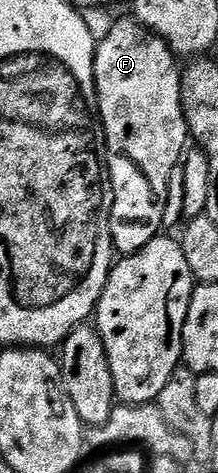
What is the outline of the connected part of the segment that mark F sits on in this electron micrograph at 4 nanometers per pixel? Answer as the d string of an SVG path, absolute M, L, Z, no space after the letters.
M134 18L116 19L108 37L99 42L95 50L95 99L103 125L105 172L109 177L109 235L114 251L123 256L132 256L134 252L141 251L154 236L160 235L169 174L180 167L188 147L186 144L189 144L181 106L181 68L175 63L177 57L171 47Z

